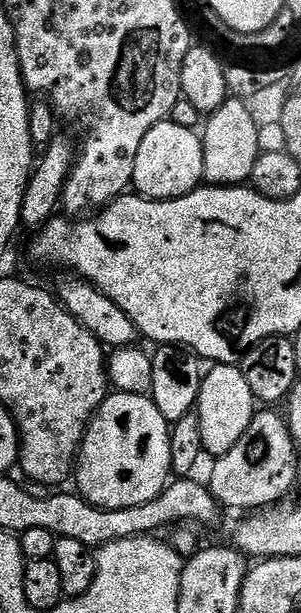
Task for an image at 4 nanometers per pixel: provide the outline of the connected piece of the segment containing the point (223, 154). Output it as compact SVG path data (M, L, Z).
M238 97L227 98L226 103L207 118L201 132L205 182L215 187L245 184L260 154L257 145L259 133L260 128L254 123L247 102Z

